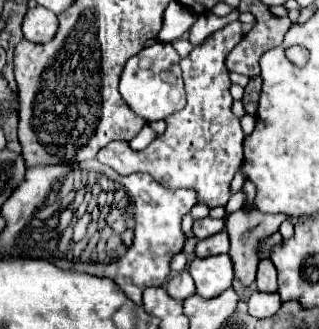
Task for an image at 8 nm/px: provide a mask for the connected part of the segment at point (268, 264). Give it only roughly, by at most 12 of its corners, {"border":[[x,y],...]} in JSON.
{"border":[[270,259],[260,261],[256,287],[276,291],[276,269]]}

